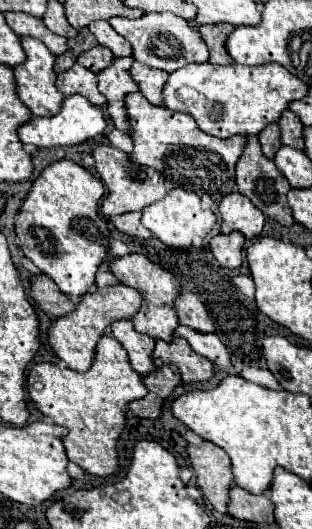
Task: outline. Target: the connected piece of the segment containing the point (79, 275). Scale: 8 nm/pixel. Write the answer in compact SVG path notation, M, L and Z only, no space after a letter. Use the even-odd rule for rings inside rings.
M62 159L40 173L16 217L16 235L24 255L68 297L82 297L94 289L96 271L110 251L110 229L98 215L102 197L104 185L98 177Z

